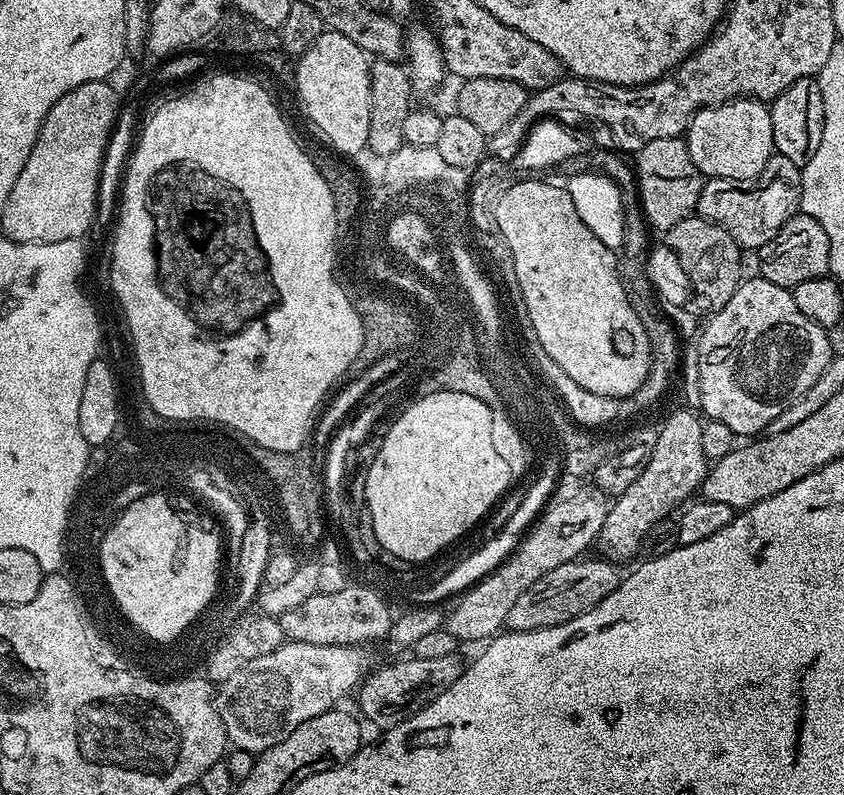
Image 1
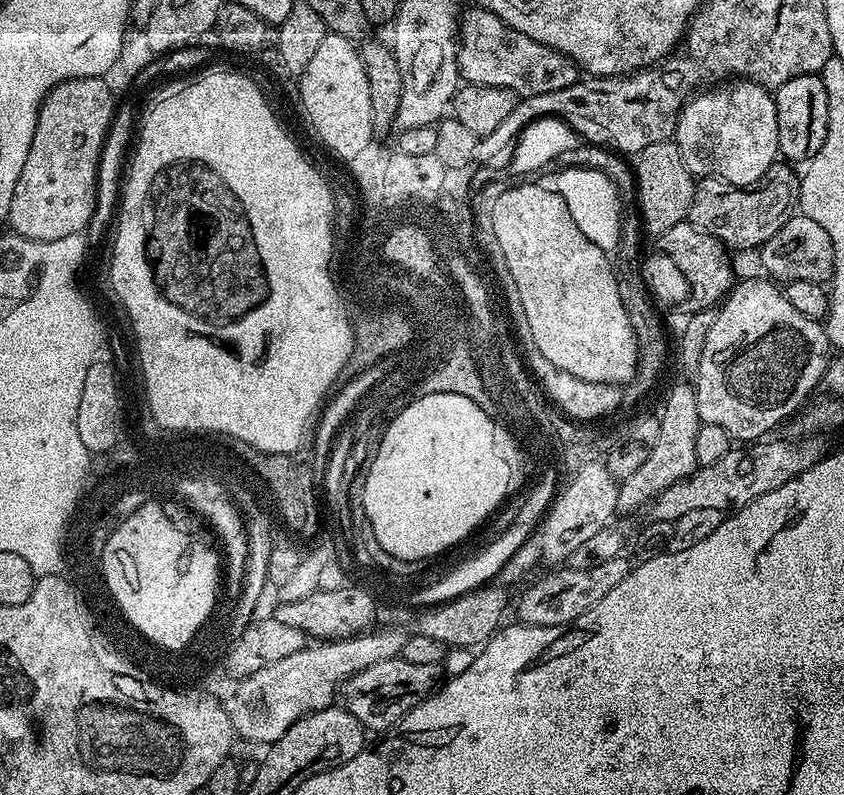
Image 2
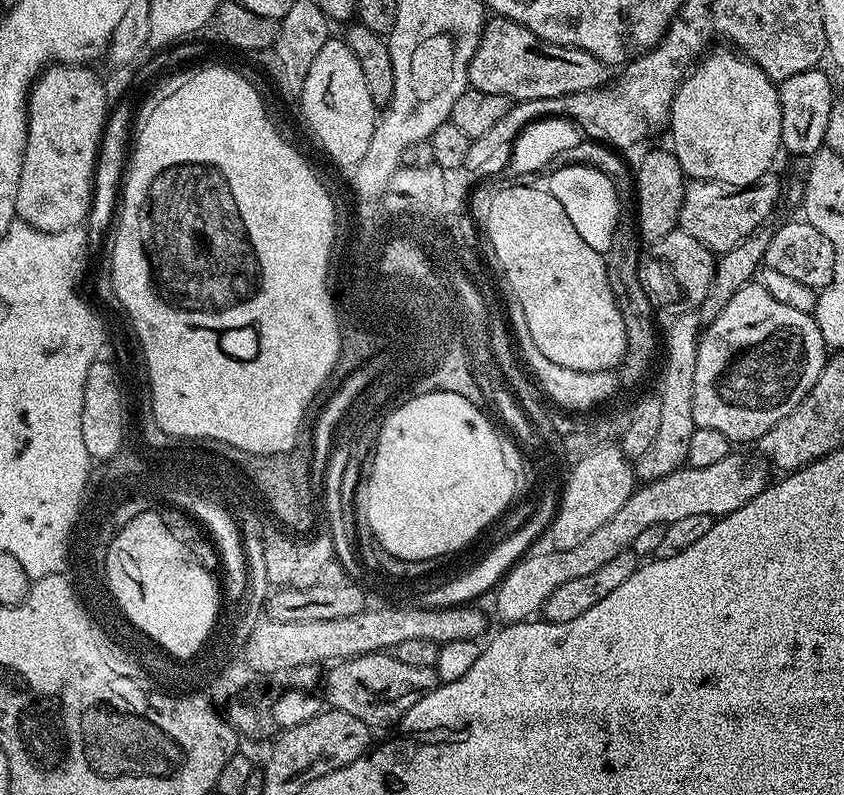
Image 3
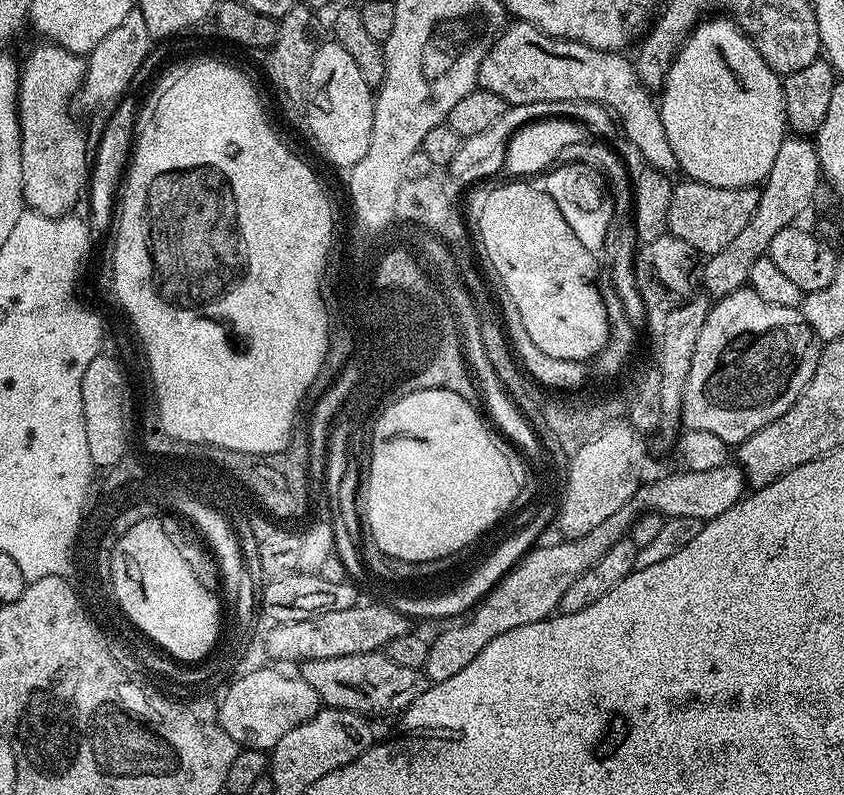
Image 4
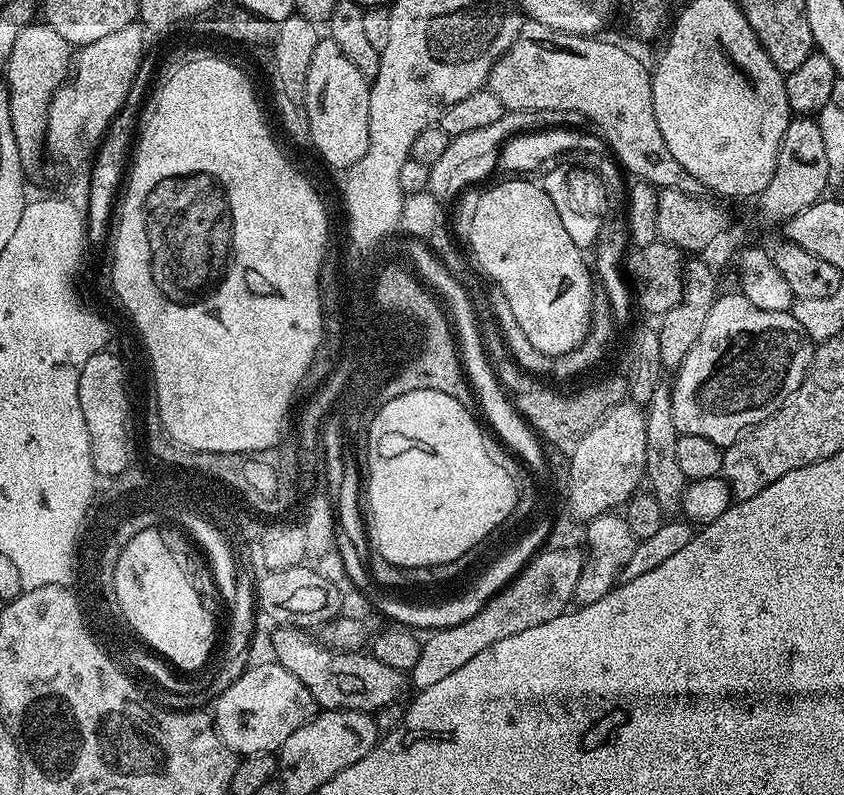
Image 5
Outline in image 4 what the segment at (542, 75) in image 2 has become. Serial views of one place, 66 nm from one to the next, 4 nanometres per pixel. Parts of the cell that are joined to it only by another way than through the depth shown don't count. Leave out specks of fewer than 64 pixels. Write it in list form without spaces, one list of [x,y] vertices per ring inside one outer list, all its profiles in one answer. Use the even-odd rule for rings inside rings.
[[[516,20],[505,27],[488,56],[482,58],[476,83],[490,90],[490,94],[498,94],[508,106],[571,100],[601,104],[618,121],[618,128],[636,147],[647,167],[665,174],[677,171],[674,150],[670,150],[670,142],[666,142],[666,130],[662,130],[657,101],[638,78],[635,63],[620,52],[598,50],[582,42],[548,36],[533,24]]]

